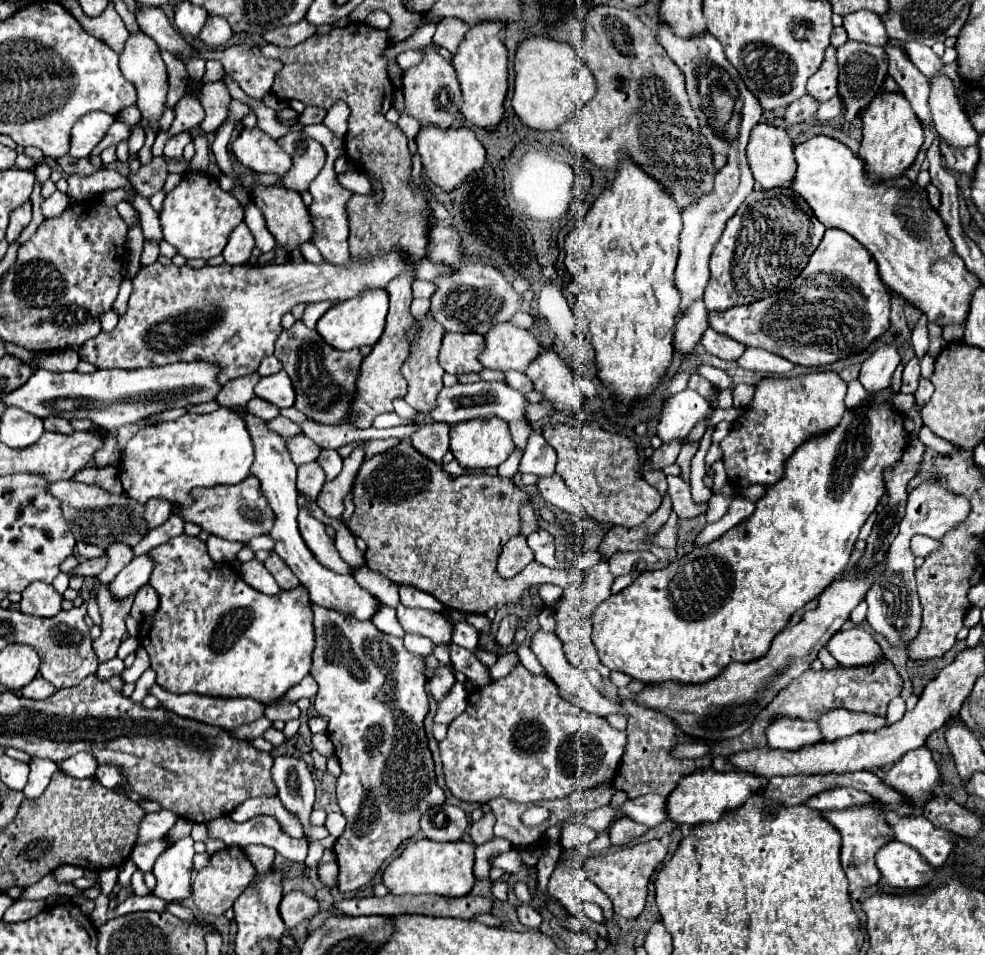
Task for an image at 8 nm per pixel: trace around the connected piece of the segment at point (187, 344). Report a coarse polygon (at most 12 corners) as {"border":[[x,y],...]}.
{"border":[[142,266],[96,368],[218,364],[254,374],[296,304],[348,300],[410,270]]}

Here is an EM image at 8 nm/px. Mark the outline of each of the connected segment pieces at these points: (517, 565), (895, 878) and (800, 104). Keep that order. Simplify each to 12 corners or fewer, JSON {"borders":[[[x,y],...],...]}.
{"borders":[[[518,534],[500,552],[500,576],[516,576],[534,554],[526,536]],[[898,840],[878,852],[882,878],[916,890],[934,878],[918,850]],[[808,96],[794,100],[784,120],[788,126],[810,122],[818,104]]]}

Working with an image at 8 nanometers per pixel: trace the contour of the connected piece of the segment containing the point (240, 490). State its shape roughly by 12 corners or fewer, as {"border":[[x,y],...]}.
{"border":[[260,480],[196,488],[176,512],[214,536],[246,544],[268,534],[272,512]]}

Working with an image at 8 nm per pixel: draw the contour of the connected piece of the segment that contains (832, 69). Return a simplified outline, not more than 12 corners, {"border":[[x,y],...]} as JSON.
{"border":[[836,48],[808,80],[806,92],[816,102],[836,96]]}

